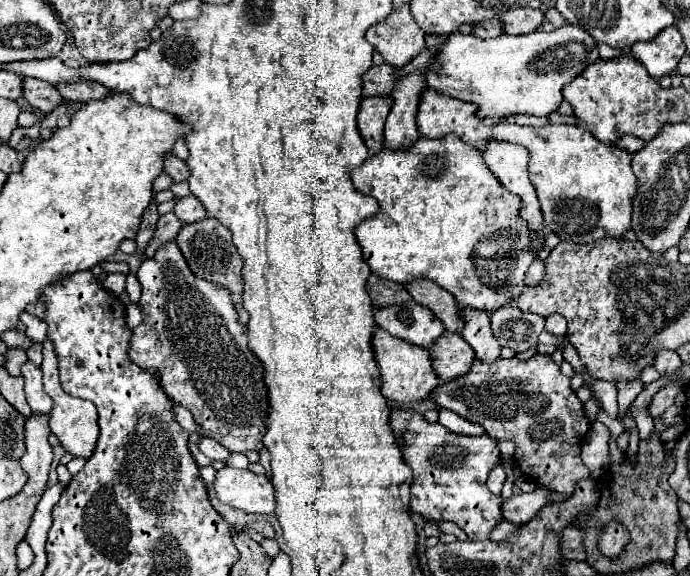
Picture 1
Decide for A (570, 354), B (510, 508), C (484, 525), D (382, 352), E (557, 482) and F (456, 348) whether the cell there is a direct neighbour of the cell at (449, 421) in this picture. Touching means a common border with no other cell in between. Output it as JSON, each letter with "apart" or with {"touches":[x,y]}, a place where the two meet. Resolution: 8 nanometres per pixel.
{"A":"apart","B":"apart","C":{"touches":[458,433]},"D":"apart","E":{"touches":[464,418]},"F":"apart"}

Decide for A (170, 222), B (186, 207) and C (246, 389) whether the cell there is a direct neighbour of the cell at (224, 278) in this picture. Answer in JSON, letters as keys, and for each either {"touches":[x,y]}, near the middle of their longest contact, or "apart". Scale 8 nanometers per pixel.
{"A":{"touches":[178,231]},"B":{"touches":[195,221]},"C":{"touches":[198,275]}}

